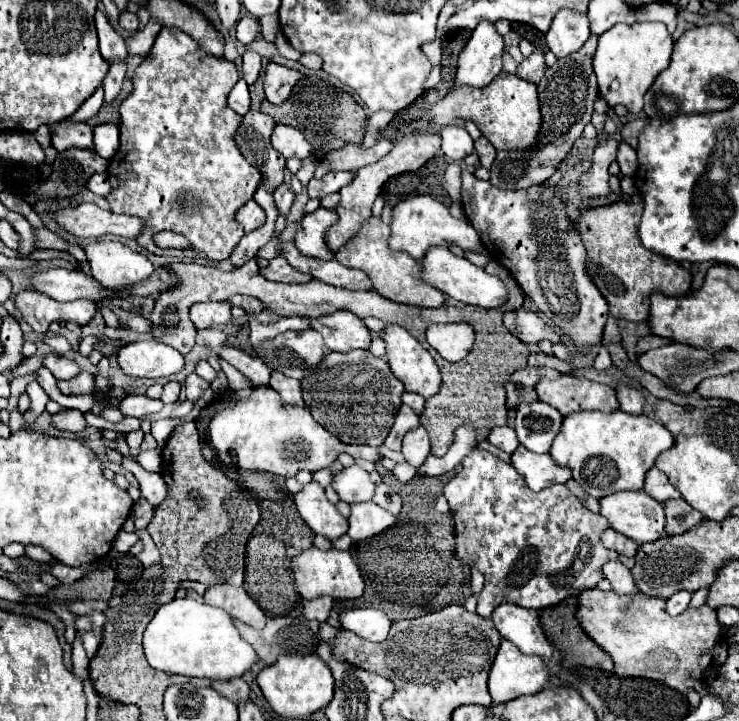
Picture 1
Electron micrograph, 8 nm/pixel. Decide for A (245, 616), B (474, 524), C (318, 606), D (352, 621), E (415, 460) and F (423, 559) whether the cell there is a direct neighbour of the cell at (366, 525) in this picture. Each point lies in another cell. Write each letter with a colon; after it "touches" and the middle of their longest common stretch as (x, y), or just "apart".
A: apart
B: apart
C: apart
D: apart
E: apart
F: touches (377, 533)

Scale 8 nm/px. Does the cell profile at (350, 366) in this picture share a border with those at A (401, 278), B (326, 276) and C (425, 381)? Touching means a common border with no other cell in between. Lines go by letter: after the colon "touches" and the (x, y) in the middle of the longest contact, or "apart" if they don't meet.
A: apart
B: apart
C: touches (395, 375)

